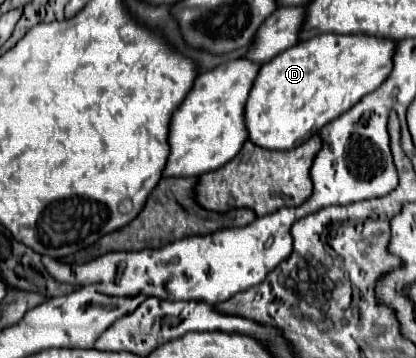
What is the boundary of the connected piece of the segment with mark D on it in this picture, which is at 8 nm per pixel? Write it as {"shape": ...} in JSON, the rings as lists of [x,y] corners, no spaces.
{"shape":[[[314,36],[306,42],[298,42],[296,46],[288,48],[286,52],[278,54],[274,60],[260,66],[258,76],[252,84],[250,96],[246,100],[246,130],[248,140],[262,148],[270,150],[290,150],[310,136],[314,136],[322,126],[326,126],[336,116],[344,114],[352,108],[362,96],[374,92],[386,76],[392,72],[392,56],[394,56],[394,42],[380,40],[372,36]]]}

